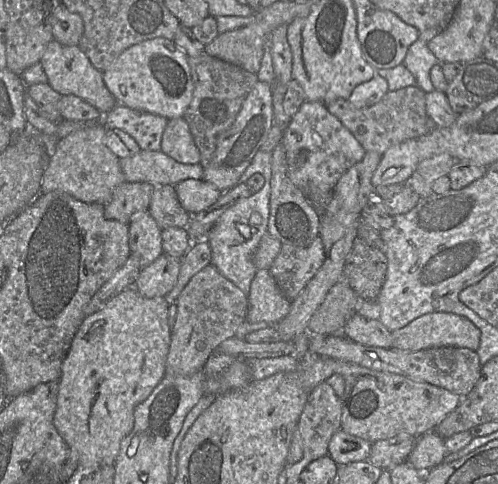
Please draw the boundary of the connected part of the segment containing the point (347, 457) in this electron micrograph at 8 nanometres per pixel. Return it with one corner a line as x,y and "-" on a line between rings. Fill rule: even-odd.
338,429
328,445
328,454
336,464
367,460
372,443

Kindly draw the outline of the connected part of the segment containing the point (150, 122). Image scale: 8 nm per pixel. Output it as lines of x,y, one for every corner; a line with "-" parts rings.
117,104
113,110
103,115
102,124
106,129
124,131
136,141
142,151
160,151
162,134
168,122
165,117
133,110
121,104

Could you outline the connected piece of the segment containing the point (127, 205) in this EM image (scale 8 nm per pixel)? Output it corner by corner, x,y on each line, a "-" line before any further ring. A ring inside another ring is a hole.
127,182
120,184
105,204
105,216
128,225
131,218
148,211
156,186
148,182

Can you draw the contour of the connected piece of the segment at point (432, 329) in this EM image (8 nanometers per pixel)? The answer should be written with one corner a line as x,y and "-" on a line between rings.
446,312
423,315
391,333
392,348
412,352
435,347
459,347
477,352
481,337
480,330
469,319

